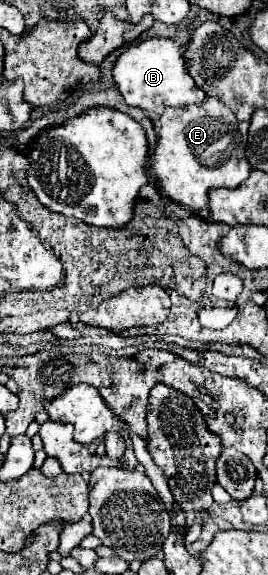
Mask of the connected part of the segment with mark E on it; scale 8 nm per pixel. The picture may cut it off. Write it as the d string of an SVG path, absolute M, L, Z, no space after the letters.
M206 98L202 106L186 106L186 110L164 110L160 116L158 146L150 154L150 176L156 178L166 198L198 212L208 206L208 192L212 188L238 188L250 176L246 138L248 122L240 122L216 98Z

